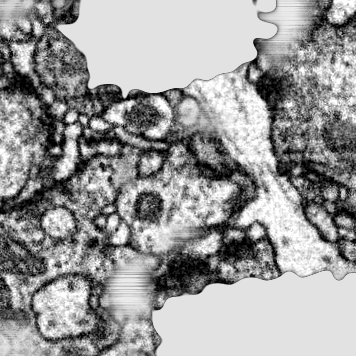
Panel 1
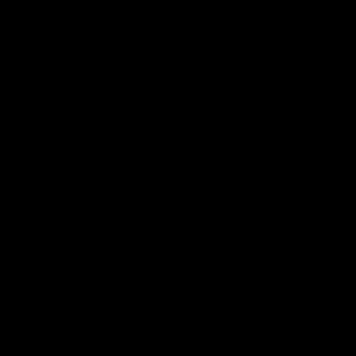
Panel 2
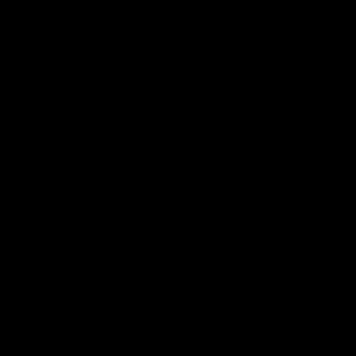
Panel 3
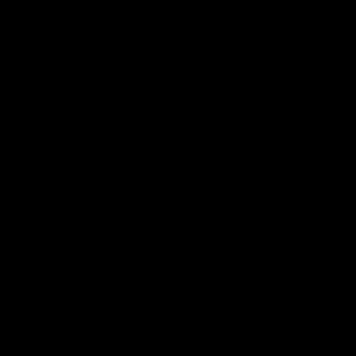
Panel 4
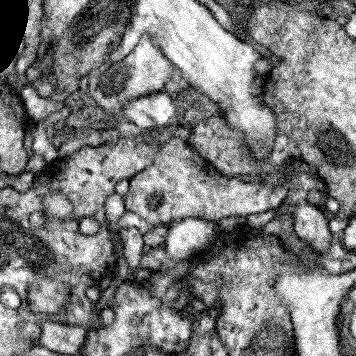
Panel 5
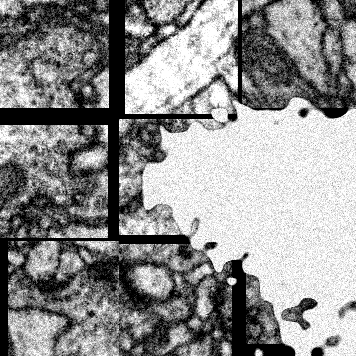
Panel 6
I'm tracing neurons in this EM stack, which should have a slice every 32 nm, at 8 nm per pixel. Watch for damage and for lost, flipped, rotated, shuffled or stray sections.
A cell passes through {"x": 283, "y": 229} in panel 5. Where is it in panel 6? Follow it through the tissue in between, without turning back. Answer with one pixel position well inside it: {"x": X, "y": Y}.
{"x": 70, "y": 263}

